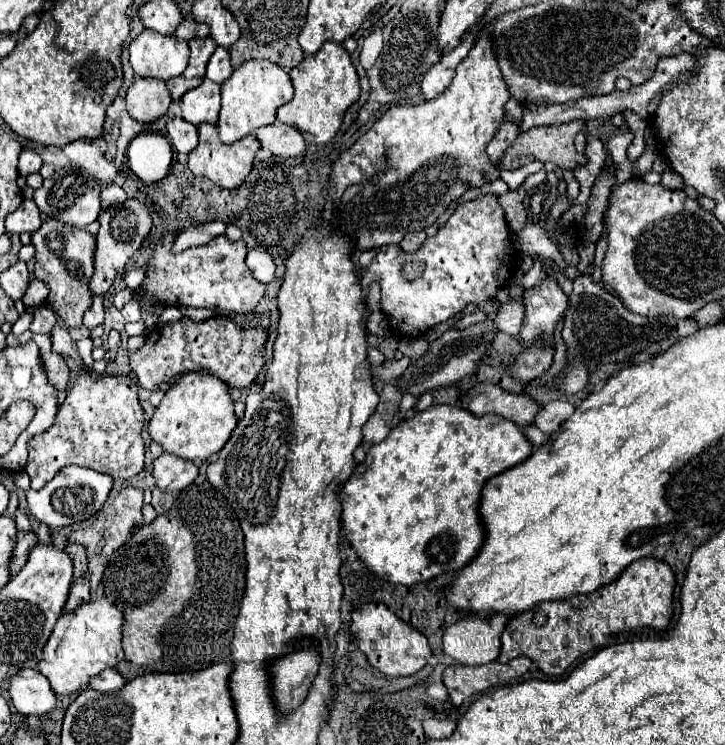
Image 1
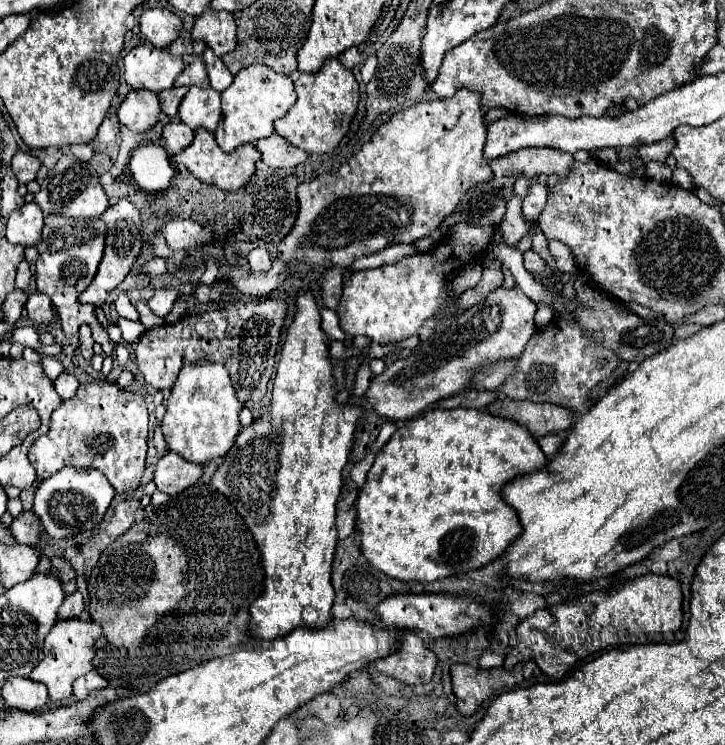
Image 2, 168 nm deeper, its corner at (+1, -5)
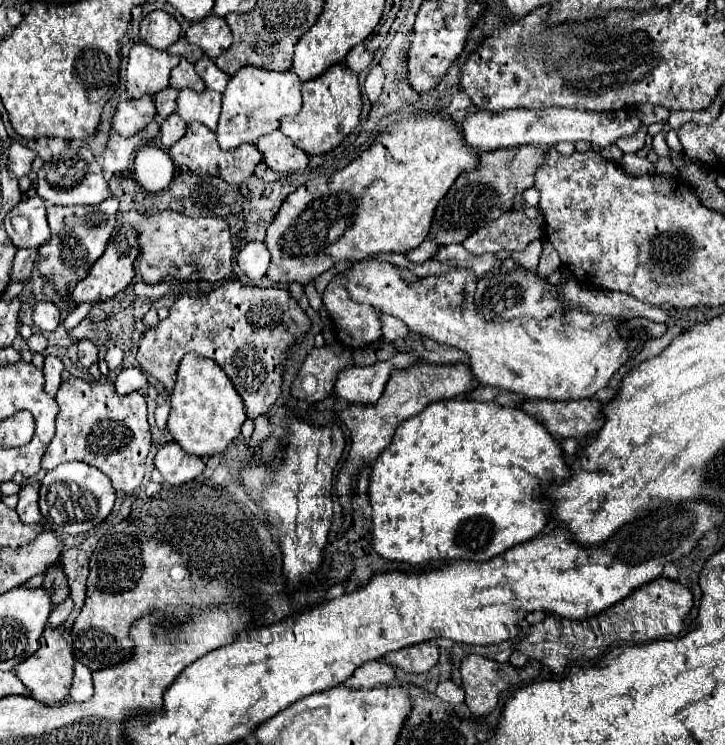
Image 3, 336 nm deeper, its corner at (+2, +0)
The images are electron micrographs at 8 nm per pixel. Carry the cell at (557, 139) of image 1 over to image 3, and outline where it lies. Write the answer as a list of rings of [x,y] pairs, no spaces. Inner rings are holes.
[[[533,145],[481,153],[479,165],[473,171],[461,173],[453,187],[447,191],[447,197],[439,201],[433,215],[429,239],[437,241],[437,245],[461,243],[483,225],[495,221],[507,209],[513,209],[515,197],[533,185],[535,169],[541,165],[543,157],[545,153]]]

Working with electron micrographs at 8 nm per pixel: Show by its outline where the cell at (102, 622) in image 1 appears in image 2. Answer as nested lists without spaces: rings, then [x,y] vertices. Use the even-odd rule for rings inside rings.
[[[92,618],[58,620],[44,642],[44,660],[32,670],[30,678],[46,684],[52,702],[68,700],[72,696],[74,680],[94,670],[94,656],[96,656],[94,644],[100,636],[102,636],[102,626],[100,626],[100,622],[96,622]]]

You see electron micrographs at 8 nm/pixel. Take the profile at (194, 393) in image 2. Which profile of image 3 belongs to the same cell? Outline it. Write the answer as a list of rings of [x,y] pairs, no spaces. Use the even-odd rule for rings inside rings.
[[[187,353],[181,359],[177,383],[171,391],[171,415],[167,421],[167,431],[171,433],[173,441],[179,443],[187,453],[199,457],[223,453],[239,437],[245,419],[245,405],[223,369],[211,359]]]

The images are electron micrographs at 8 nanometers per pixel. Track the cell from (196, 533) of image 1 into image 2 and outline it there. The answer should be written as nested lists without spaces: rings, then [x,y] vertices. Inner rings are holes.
[[[206,476],[200,478],[194,486],[186,488],[178,496],[172,496],[164,506],[150,504],[148,508],[142,508],[136,516],[136,524],[104,550],[104,554],[100,556],[96,568],[90,576],[90,584],[88,584],[90,616],[102,624],[102,628],[104,628],[102,640],[108,642],[108,646],[112,646],[112,652],[96,650],[96,672],[100,672],[104,678],[108,678],[108,684],[112,688],[148,690],[152,684],[160,682],[162,678],[168,678],[172,674],[180,674],[180,672],[194,668],[198,664],[204,664],[212,658],[220,658],[220,656],[236,652],[236,646],[248,634],[248,608],[250,608],[250,602],[254,602],[262,592],[262,576],[264,574],[262,574],[262,566],[260,566],[260,554],[256,550],[250,530],[246,528],[238,510],[228,502],[228,498],[224,498],[224,494],[220,494],[210,484],[210,478],[206,478]]]

